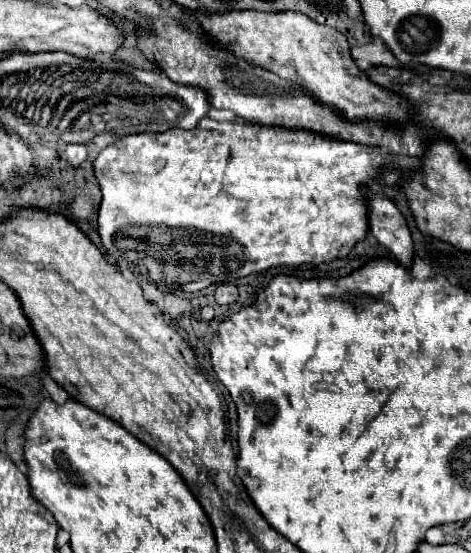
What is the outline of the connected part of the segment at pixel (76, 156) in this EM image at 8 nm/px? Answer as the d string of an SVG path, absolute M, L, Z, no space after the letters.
M74 143L66 145L66 157L68 157L68 161L70 161L74 167L82 165L82 161L86 159L86 153L88 153L88 147L86 147L86 145L74 145Z

